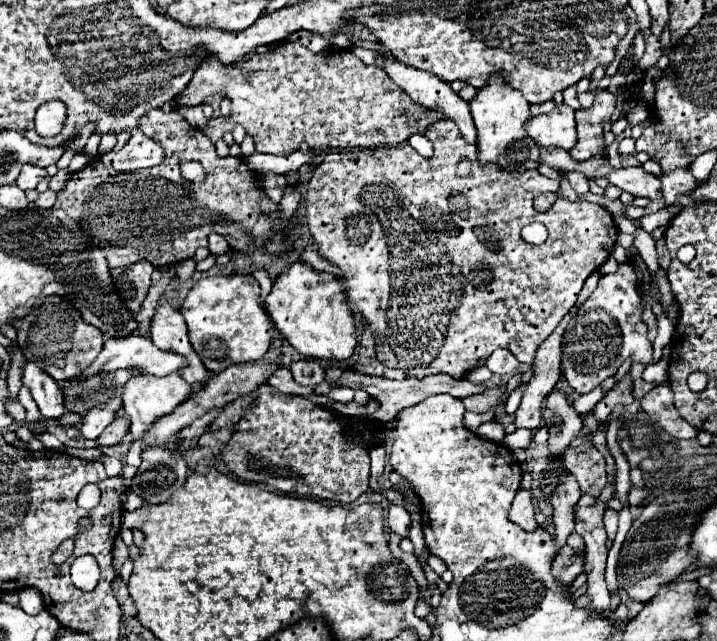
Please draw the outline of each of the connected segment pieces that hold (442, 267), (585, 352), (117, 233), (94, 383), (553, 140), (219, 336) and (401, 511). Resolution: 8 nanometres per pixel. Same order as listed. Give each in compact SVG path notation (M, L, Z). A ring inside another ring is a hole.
M450 119L430 125L426 131L426 137L434 143L434 155L430 159L424 159L422 155L416 153L416 149L412 149L406 143L396 145L396 147L354 149L354 151L340 151L340 153L324 155L322 163L314 169L312 179L306 185L306 219L308 219L308 229L314 237L314 243L318 243L318 251L324 259L336 263L344 271L344 279L340 279L340 281L346 287L348 301L358 309L360 317L370 323L370 329L376 339L378 361L382 365L386 365L390 369L402 369L408 377L426 377L426 375L434 375L434 373L446 373L456 379L464 379L464 375L470 369L484 365L486 359L490 357L490 353L496 351L498 347L508 349L510 353L514 353L514 357L520 363L530 365L536 357L538 345L558 327L562 317L574 307L578 293L580 293L584 281L588 279L588 275L598 271L598 267L610 257L610 253L616 245L616 239L618 239L616 223L612 223L612 215L608 209L604 209L596 203L588 203L588 201L572 203L562 195L556 197L556 203L550 211L538 213L532 207L534 197L540 193L546 193L546 191L558 193L560 181L542 177L538 171L510 173L510 171L502 171L500 167L496 167L492 163L480 165L476 159L476 145L462 141L458 125L454 125L454 121L450 121ZM464 157L468 157L472 161L472 169L470 169L468 177L458 177L456 165ZM532 221L540 221L548 227L548 239L544 245L530 245L520 237L520 231Z
M622 263L614 275L600 277L596 291L578 307L578 313L566 327L566 337L562 339L562 373L568 385L582 395L612 377L622 361L630 357L634 363L648 365L652 361L652 343L648 341L648 327L642 321L636 271L630 263Z
M154 109L141 118L139 127L144 135L150 139L156 139L156 143L160 143L166 149L166 157L162 165L154 169L144 169L138 173L116 175L118 172L105 164L102 157L98 157L98 160L92 161L84 171L78 171L70 177L66 187L58 193L58 199L54 205L56 209L64 209L70 217L74 217L84 229L84 233L92 239L92 243L104 249L112 269L130 265L140 259L150 261L154 267L176 265L184 259L190 259L198 247L208 247L210 233L218 233L226 237L228 245L240 253L264 251L270 255L282 255L292 249L292 245L288 247L284 245L284 229L278 229L278 231L272 229L270 217L272 213L280 211L280 205L272 203L266 197L264 189L258 185L258 175L248 169L242 157L220 157L214 149L214 143L200 129L190 127L176 109L170 113L164 113L162 109ZM182 161L202 163L206 171L206 179L202 185L192 185L180 175Z
M118 369L114 373L96 373L94 377L86 379L68 379L60 383L60 389L64 393L64 407L70 413L78 413L84 419L84 437L96 439L116 417L116 413L122 409L122 385L126 385L128 377L142 375L142 369ZM92 409L100 409L100 421L88 421L88 413Z
M564 103L554 107L552 113L532 117L526 123L526 131L540 147L560 147L570 151L578 143L574 109Z
M214 275L200 279L182 303L182 315L188 325L188 337L208 371L220 373L228 365L258 361L266 355L274 337L274 323L270 321L262 301L260 287L252 275Z
M390 505L388 507L388 527L390 531L398 533L400 537L406 537L408 531L410 531L410 525L412 525L412 519L408 515L408 511L400 505Z

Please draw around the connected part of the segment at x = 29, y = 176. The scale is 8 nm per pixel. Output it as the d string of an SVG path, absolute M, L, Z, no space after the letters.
M24 165L18 179L16 179L16 185L22 189L22 191L28 191L28 189L36 189L36 185L46 177L46 169L42 167L34 167L34 165Z

